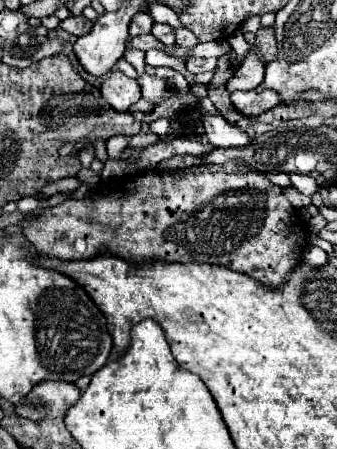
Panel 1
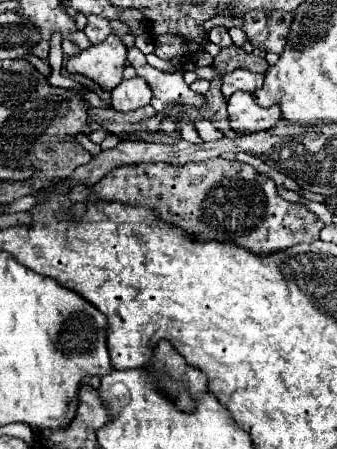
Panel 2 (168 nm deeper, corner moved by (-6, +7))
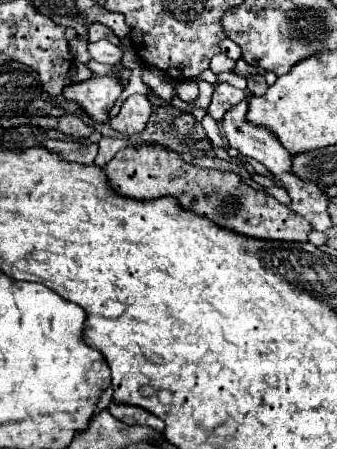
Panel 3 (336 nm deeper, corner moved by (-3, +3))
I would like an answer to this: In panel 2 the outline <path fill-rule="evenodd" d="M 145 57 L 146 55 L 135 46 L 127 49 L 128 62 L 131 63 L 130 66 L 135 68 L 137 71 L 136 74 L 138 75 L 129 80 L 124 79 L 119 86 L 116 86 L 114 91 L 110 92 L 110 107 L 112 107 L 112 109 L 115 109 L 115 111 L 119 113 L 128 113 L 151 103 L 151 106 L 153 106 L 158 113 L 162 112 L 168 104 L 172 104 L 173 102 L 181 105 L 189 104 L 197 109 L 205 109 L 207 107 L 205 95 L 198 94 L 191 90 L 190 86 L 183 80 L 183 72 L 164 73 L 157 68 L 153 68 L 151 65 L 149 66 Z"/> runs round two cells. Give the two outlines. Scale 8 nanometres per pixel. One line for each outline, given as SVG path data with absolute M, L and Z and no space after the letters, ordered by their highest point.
M133 46L127 49L128 62L131 63L141 76L149 84L153 97L150 103L156 112L162 112L168 104L185 104L194 106L197 109L205 109L207 100L205 95L198 94L191 90L190 86L183 80L184 74L181 71L164 73L153 66L147 64L146 55Z
M138 75L129 80L124 79L110 93L110 107L119 113L128 113L147 106L147 104L150 104L151 97L153 97L147 81Z

